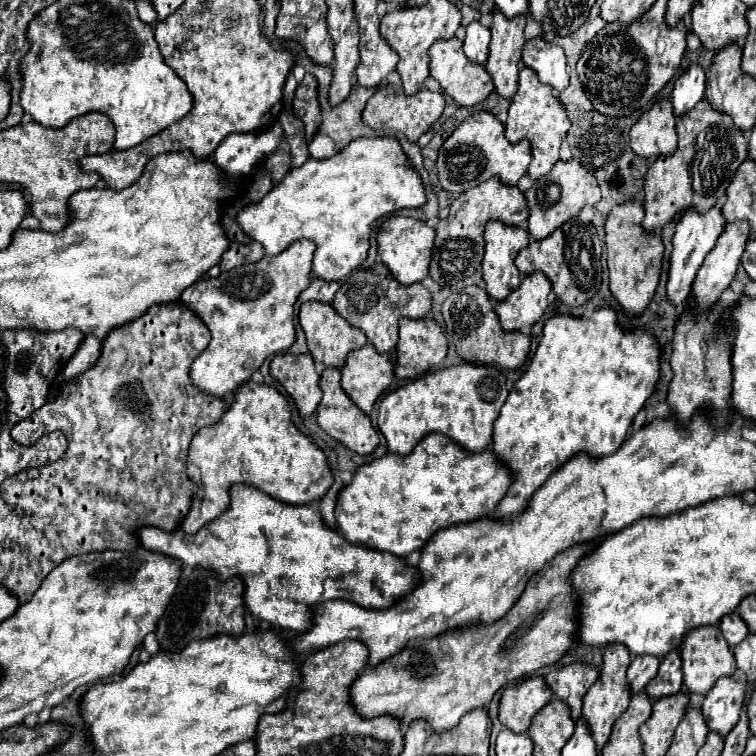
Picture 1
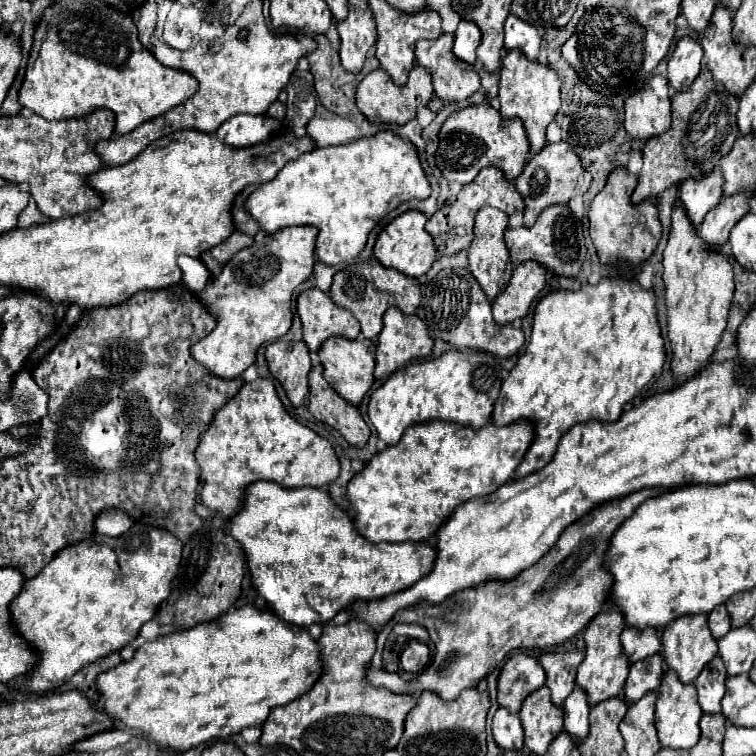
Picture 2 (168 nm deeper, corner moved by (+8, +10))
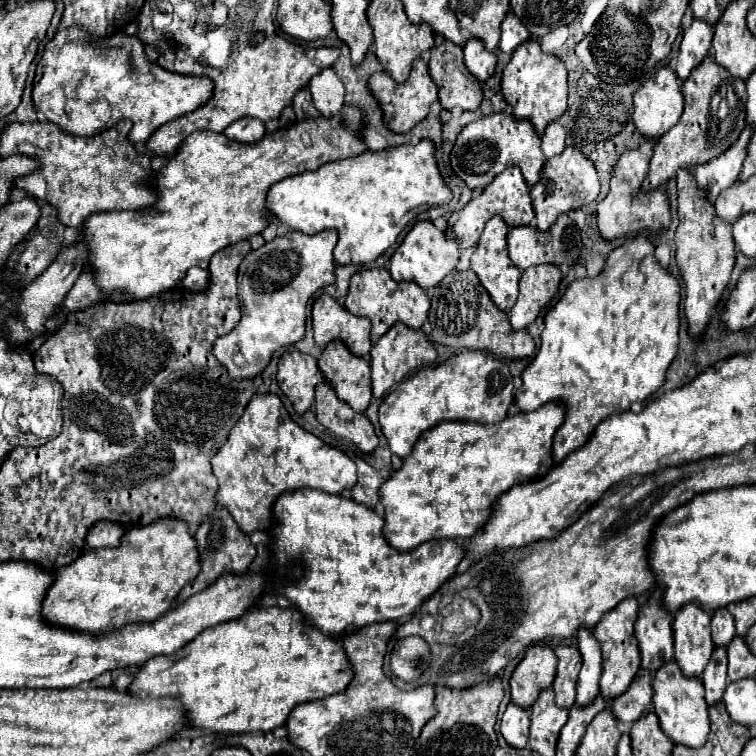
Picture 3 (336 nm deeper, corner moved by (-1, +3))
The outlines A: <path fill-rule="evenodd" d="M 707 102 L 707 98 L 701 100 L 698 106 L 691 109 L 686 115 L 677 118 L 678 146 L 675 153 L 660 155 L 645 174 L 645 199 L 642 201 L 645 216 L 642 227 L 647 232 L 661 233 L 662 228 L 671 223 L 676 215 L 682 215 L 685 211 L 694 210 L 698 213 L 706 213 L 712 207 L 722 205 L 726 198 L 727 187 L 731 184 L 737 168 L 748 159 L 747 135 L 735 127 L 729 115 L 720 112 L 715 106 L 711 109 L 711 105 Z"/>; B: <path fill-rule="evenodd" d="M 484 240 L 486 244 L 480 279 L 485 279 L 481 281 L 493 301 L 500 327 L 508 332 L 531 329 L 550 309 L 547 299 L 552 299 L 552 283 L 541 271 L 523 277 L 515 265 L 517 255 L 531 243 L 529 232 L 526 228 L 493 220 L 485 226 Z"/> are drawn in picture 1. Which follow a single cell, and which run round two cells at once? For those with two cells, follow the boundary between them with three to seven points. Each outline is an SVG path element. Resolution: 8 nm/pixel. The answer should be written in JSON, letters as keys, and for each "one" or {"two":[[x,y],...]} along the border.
{"A":"one","B":{"two":[[523,277],[518,286],[506,297],[493,301]]}}

